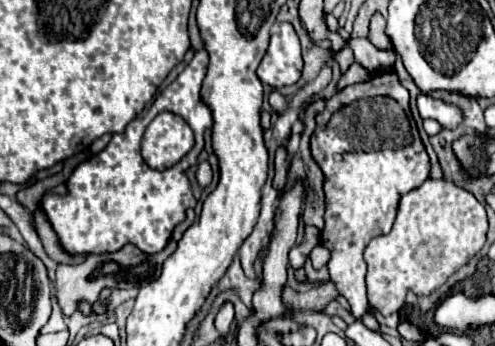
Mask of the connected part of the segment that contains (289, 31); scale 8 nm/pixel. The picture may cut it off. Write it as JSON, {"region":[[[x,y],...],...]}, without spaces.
{"region":[[[287,22],[275,24],[269,48],[257,68],[257,76],[263,84],[281,88],[295,84],[301,76],[301,68],[301,46],[293,26]]]}

